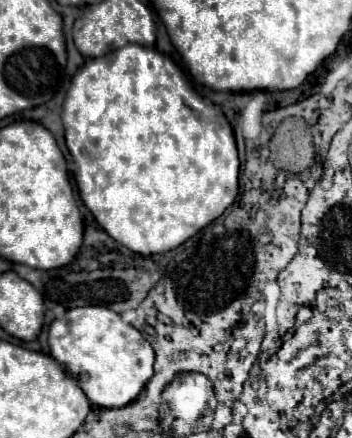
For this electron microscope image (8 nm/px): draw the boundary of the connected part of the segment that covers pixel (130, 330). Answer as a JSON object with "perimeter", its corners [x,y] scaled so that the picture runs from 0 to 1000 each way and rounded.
{"perimeter":[[[236,699],[236,703],[202,703],[185,712],[179,726],[162,726],[145,735],[139,749],[139,795],[145,813],[185,831],[185,840],[202,854],[247,854],[247,877],[230,877],[236,895],[259,913],[259,922],[287,932],[344,932],[361,927],[372,913],[395,904],[395,895],[412,886],[418,868],[435,858],[435,795],[406,772],[395,753],[384,753],[372,740],[355,740],[332,712],[298,703],[298,699]]]}

